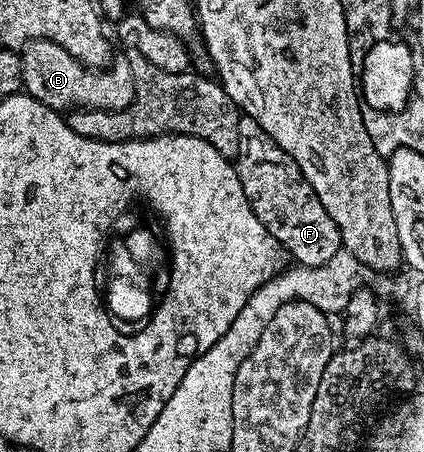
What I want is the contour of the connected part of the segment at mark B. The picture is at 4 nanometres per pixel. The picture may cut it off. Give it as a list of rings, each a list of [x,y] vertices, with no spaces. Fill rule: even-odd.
[[[35,39],[22,48],[19,60],[23,91],[54,111],[66,113],[81,107],[120,111],[133,101],[133,73],[130,58],[115,57],[106,69],[96,69],[86,67],[81,61],[65,53],[65,49],[61,49],[61,45],[53,41]]]

